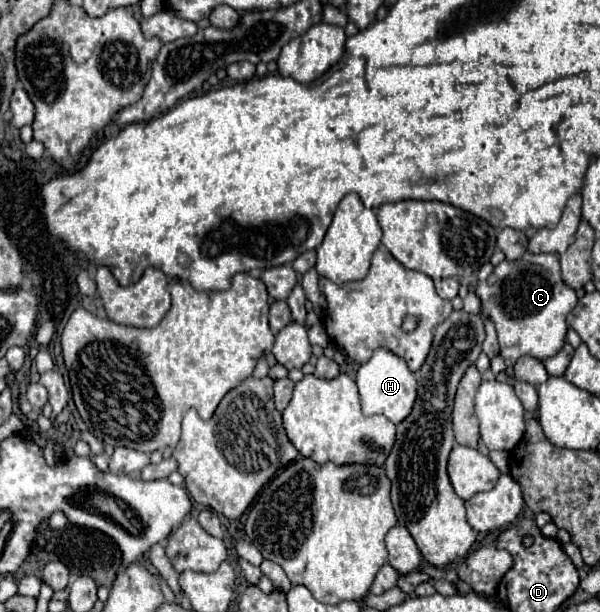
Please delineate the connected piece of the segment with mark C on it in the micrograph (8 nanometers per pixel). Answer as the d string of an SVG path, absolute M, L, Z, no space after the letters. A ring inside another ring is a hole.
M526 252L523 258L518 259L518 261L502 261L498 267L494 268L494 273L492 273L486 281L480 281L480 283L474 287L474 293L478 295L478 299L480 299L480 303L482 303L482 317L484 317L484 319L490 319L490 321L494 323L496 331L498 331L500 355L502 355L502 359L506 361L506 365L514 365L514 363L516 363L516 359L518 359L518 357L522 357L522 355L530 355L530 357L540 359L540 361L544 361L544 359L548 359L548 357L556 355L556 353L560 351L560 347L564 345L564 341L566 341L566 329L568 329L568 325L566 325L566 315L568 315L568 313L576 307L576 303L578 303L574 289L570 289L568 285L564 285L564 281L561 279L559 259L553 254L531 254Z

